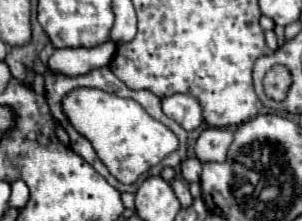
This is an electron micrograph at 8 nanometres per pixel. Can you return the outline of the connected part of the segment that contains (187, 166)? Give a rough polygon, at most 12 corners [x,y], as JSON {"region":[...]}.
{"region":[[197,158],[181,162],[181,176],[199,182],[201,162]]}

